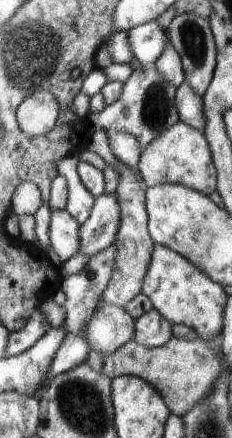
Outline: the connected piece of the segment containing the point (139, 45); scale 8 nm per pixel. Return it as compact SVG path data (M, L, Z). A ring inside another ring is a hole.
M156 21L135 26L127 31L134 58L142 65L154 65L166 46L166 31Z

